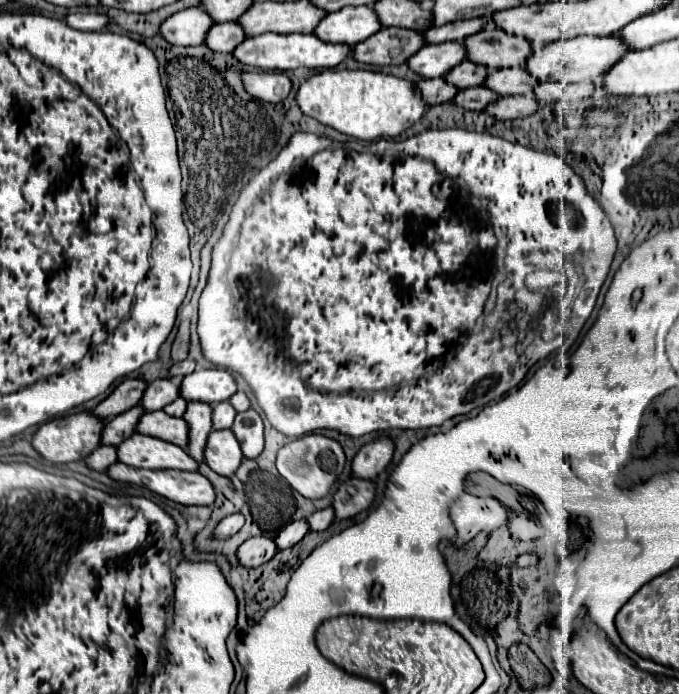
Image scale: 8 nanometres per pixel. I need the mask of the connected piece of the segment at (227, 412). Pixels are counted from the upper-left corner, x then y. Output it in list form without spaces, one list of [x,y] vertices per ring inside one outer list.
[[[230,400],[220,402],[218,406],[214,406],[214,428],[222,430],[222,428],[230,428],[230,424],[234,422],[236,416],[236,408],[230,404]]]

